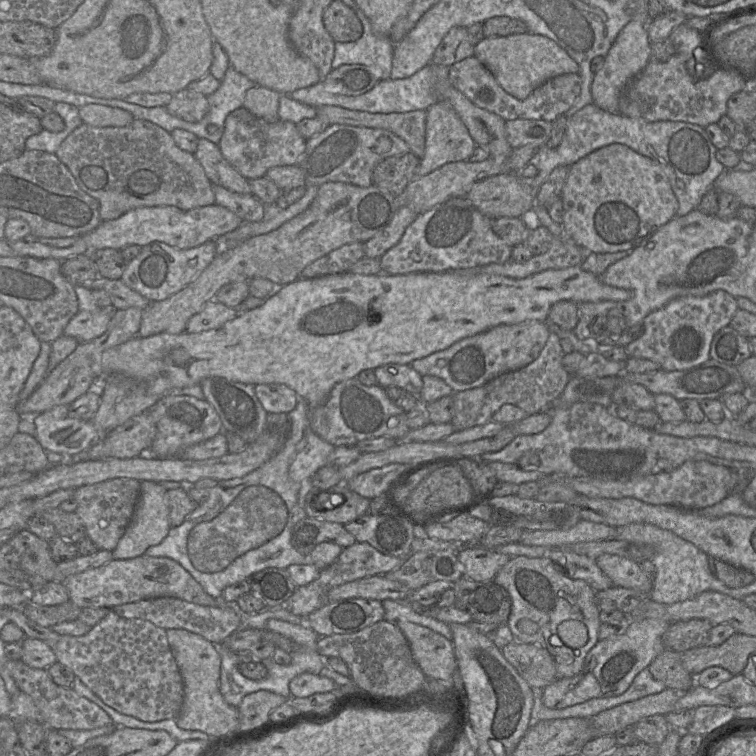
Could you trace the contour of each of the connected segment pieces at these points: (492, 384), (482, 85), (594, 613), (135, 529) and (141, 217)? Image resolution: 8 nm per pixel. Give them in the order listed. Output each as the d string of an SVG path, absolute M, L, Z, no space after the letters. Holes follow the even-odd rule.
M549 328L548 340L532 363L519 370L501 374L481 387L454 392L454 414L451 420L454 431L490 422L493 415L505 404L521 408L527 416L549 409L552 402L562 394L571 376L562 365L564 354L559 336Z
M473 55L449 67L451 84L474 105L492 112L505 121L516 119L545 120L553 122L574 105L581 93L582 80L578 73L563 74L551 78L536 88L527 98L517 99L508 94L494 75Z
M511 557L508 563L492 580L503 587L511 599L511 611L507 621L514 640L524 644L535 644L546 649L555 661L558 678L577 675L584 666L588 652L599 641L599 608L596 591L583 580L572 579L556 570L548 557ZM578 620L585 624L588 640L584 646L572 649L558 635L558 626L563 621Z
M144 480L140 482L140 497L136 509L124 535L112 551L113 559L131 559L144 555L149 547L158 545L171 528L169 510L165 503L167 490L154 481Z
M217 204L182 210L176 206L140 207L114 220L102 221L97 228L83 235L89 252L113 248L121 250L129 245L141 247L162 242L179 249L188 249L214 240L235 230L242 219L229 209Z

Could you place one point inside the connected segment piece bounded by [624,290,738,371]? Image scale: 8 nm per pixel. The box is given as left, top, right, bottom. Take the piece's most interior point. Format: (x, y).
(678, 336)

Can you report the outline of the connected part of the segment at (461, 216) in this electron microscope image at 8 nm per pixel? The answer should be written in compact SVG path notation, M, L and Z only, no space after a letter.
M466 197L450 198L417 216L401 240L380 258L381 273L445 272L505 263L511 259L512 247L493 231L492 220Z

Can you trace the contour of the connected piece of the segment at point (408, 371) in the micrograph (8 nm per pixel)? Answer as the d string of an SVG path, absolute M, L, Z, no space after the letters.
M386 364L373 370L378 385L384 389L398 387L419 396L423 388L422 376L410 365Z

